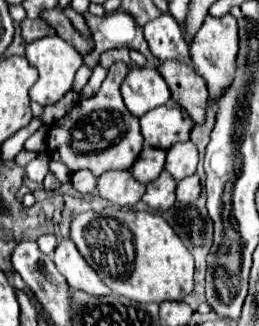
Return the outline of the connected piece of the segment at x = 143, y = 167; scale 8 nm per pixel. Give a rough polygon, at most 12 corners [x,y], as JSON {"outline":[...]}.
{"outline":[[146,145],[132,175],[154,181],[162,169],[166,151]]}

